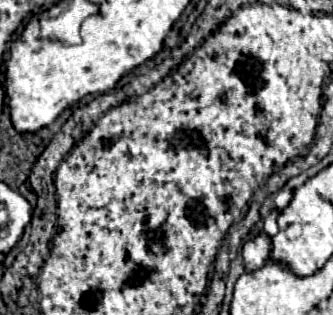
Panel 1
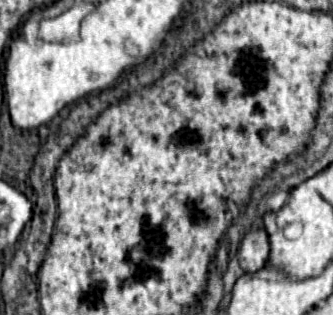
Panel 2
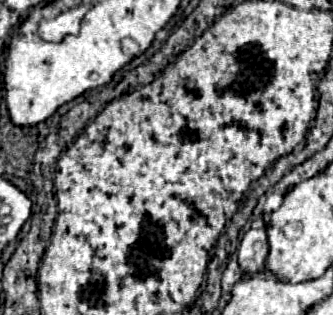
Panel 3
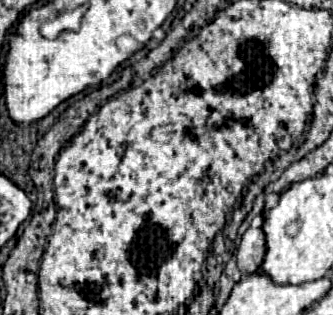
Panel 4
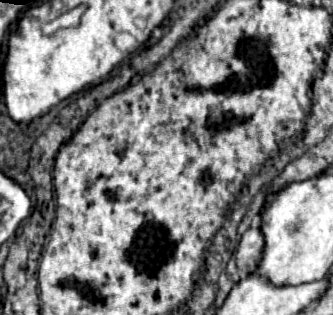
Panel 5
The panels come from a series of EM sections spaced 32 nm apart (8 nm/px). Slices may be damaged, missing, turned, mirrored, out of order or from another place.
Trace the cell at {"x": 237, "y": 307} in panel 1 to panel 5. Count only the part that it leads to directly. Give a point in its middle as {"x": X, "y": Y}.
{"x": 253, "y": 311}

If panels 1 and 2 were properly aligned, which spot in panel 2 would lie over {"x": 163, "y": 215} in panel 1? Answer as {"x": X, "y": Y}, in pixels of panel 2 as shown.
{"x": 163, "y": 215}

